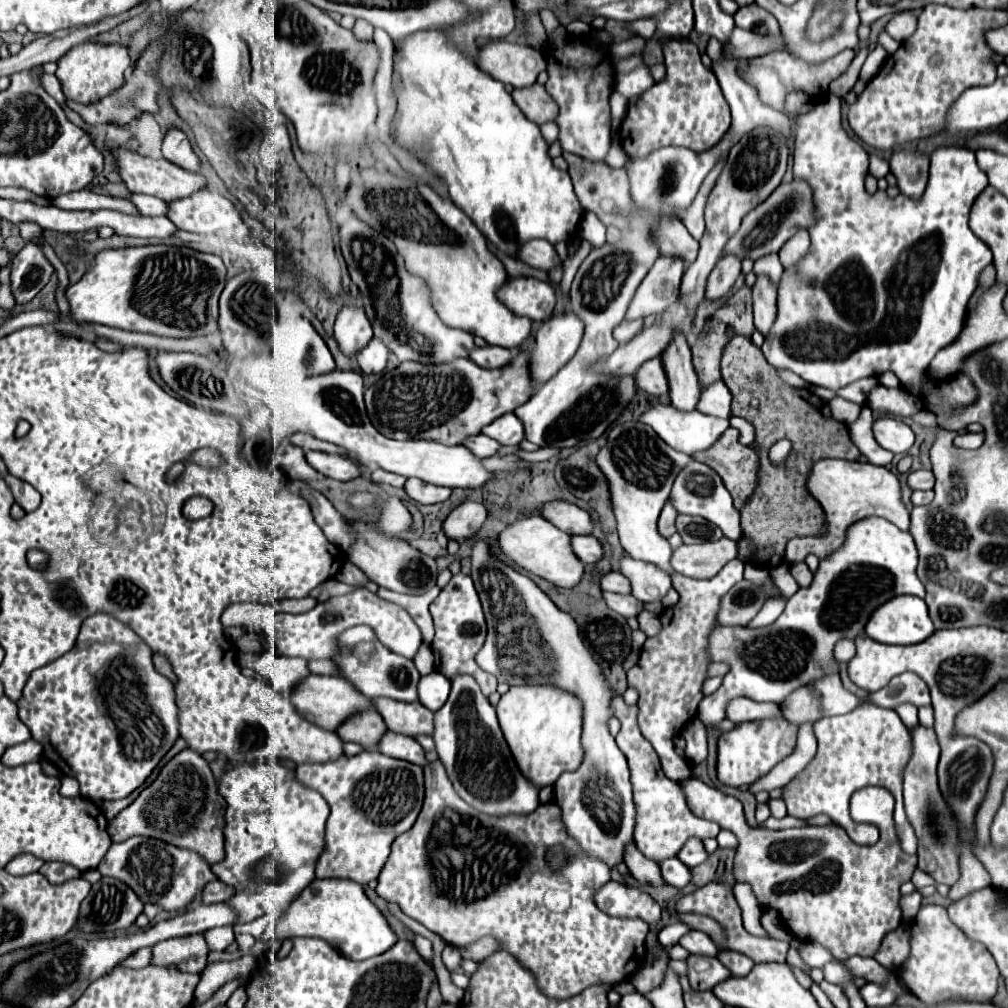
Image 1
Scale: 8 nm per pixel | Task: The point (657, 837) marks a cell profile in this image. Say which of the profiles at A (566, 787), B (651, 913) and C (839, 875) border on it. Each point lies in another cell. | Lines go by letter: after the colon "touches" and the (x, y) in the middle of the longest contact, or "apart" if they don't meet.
A: touches (631, 786)
B: apart
C: touches (692, 811)

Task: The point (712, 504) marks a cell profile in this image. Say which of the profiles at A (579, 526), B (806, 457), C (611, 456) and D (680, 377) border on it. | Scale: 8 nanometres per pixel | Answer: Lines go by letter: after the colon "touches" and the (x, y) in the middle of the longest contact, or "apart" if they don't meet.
A: apart
B: touches (740, 521)
C: touches (676, 477)
D: apart

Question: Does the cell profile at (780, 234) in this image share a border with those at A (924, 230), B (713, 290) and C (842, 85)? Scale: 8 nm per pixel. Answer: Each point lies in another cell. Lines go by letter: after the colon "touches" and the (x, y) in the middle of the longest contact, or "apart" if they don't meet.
A: touches (812, 198)
B: touches (733, 254)
C: apart

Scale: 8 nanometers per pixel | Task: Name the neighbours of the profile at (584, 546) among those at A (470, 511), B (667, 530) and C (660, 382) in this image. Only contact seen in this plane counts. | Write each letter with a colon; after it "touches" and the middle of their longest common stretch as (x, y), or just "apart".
A: apart
B: apart
C: apart

